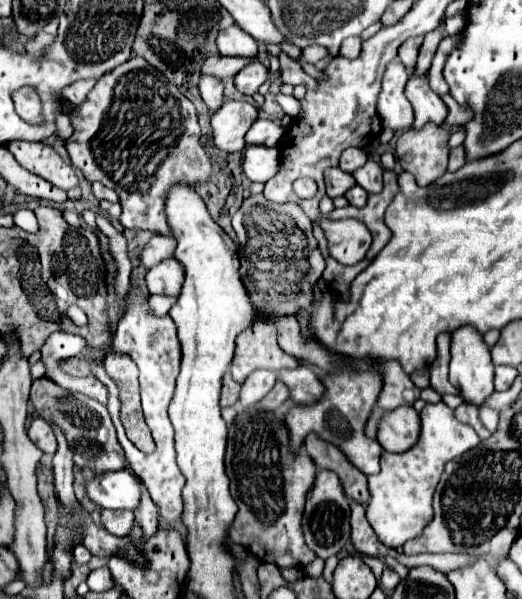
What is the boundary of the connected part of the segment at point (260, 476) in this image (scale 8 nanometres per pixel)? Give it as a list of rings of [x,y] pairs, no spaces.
[[[255,407],[241,411],[229,427],[225,469],[231,479],[231,497],[239,507],[229,539],[249,549],[263,563],[307,567],[315,553],[303,541],[301,519],[317,467],[305,453],[291,455],[283,413],[255,411]]]

